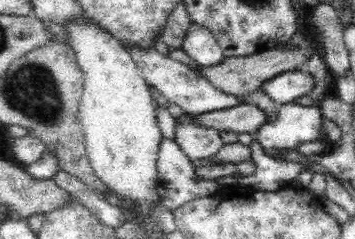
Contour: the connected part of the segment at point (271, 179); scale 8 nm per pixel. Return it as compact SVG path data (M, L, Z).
M257 133L249 134L253 137L249 146L256 170L255 173L248 176L238 175L237 186L249 187L257 191L279 191L281 187L285 187L306 169L299 163L267 156L263 152L262 146L257 143Z

